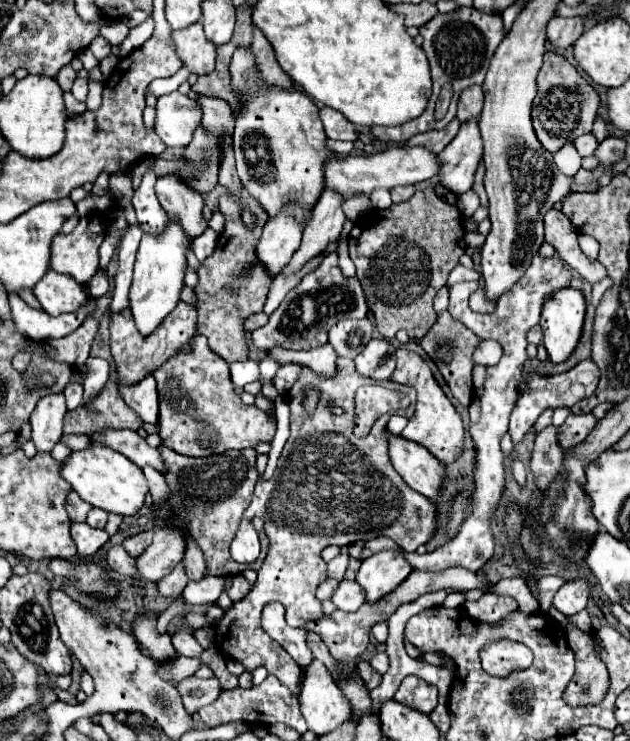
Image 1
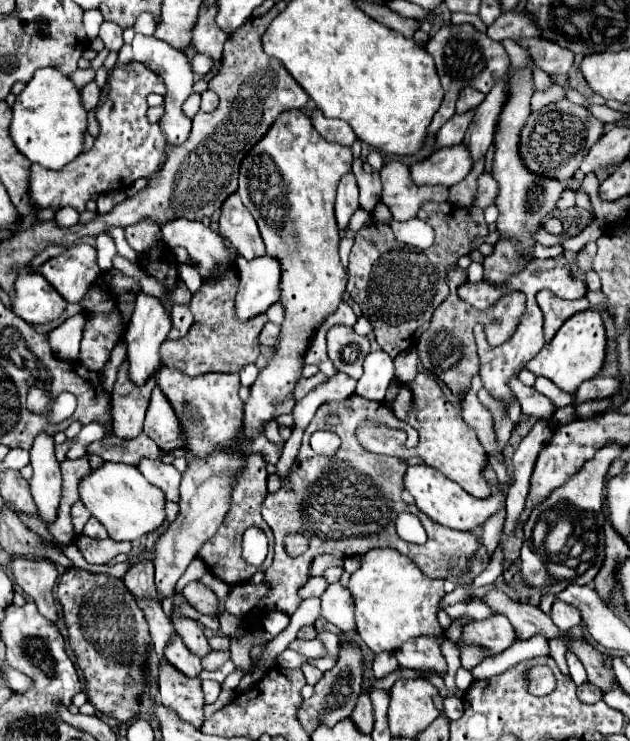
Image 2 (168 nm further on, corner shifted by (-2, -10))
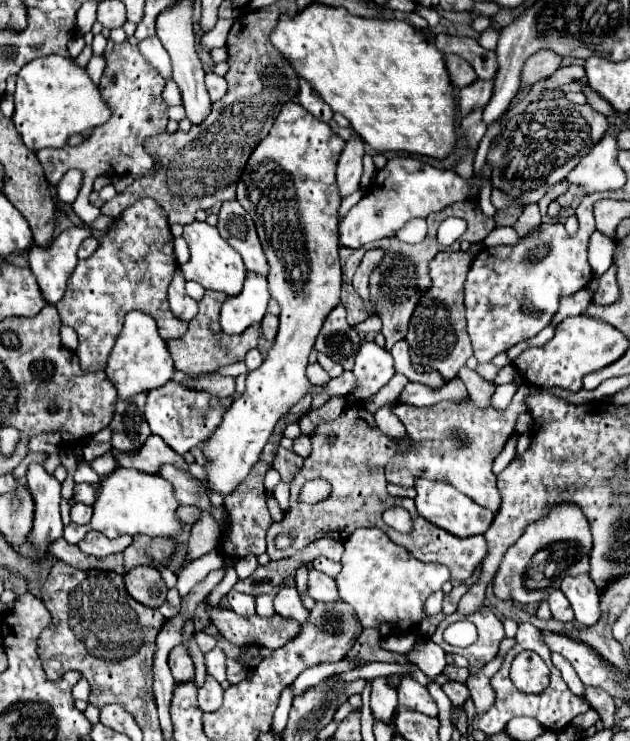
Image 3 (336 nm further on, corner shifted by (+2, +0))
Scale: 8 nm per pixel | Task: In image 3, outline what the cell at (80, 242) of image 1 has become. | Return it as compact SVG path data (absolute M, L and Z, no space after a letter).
M70 227L64 229L48 247L34 245L30 249L30 269L50 305L56 305L62 299L68 277L78 263L76 251L86 237L90 237L90 229Z

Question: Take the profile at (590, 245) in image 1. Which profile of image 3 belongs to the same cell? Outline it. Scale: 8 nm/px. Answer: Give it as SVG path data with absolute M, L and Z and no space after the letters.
M594 231L590 243L588 243L588 261L596 277L608 271L614 257L614 243L600 231Z

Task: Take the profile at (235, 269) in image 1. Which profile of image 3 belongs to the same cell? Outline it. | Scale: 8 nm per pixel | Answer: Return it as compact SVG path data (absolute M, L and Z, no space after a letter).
M206 293L206 295L216 295L216 297L202 297L198 301L198 315L188 323L188 331L184 333L184 337L174 339L174 341L166 341L176 369L180 369L180 371L184 371L188 375L212 373L212 371L216 371L220 367L242 361L244 355L258 345L258 337L260 337L260 325L252 325L240 335L226 335L224 331L214 333L210 329L210 323L220 319L220 305L224 303L226 297L224 297L224 293Z

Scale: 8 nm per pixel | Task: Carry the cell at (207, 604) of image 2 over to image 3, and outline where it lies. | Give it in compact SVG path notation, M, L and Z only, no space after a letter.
M208 599L204 603L206 603L206 613L210 621L216 625L216 629L220 631L220 635L236 643L238 647L256 643L260 647L278 649L280 645L286 645L288 641L292 641L296 633L300 633L300 625L296 621L286 621L280 615L274 615L268 619L258 615L240 617L232 609L226 609L220 605L212 607Z

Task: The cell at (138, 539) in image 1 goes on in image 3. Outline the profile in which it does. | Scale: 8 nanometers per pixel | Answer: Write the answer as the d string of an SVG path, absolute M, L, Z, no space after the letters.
M138 565L124 575L124 583L128 593L146 607L160 607L166 599L166 583L162 581L160 573L150 565Z

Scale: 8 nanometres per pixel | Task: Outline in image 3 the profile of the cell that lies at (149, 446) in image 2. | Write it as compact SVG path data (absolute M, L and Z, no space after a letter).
M150 435L148 441L140 449L136 449L136 453L120 453L120 451L112 449L112 455L116 457L116 461L122 467L134 467L134 469L140 469L144 473L158 473L160 465L164 465L164 463L176 465L176 467L180 467L184 471L188 469L188 465L182 459L182 455L178 455L176 451L172 451L156 435Z

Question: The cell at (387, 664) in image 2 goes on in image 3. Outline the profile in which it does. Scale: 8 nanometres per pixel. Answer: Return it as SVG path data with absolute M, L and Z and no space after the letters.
M376 677L372 679L372 713L376 719L382 721L390 721L392 711L396 709L398 703L398 695L396 689L390 685L388 677Z

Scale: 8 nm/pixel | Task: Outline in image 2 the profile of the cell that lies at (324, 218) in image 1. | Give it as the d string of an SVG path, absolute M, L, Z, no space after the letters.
M350 171L340 179L338 185L338 197L336 197L336 221L338 227L344 229L352 217L352 213L358 209L358 185L354 179L354 173Z

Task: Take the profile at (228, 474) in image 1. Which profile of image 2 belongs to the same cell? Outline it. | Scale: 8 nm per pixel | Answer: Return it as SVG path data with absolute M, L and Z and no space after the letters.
M252 453L248 459L246 459L246 469L244 473L238 477L238 483L236 483L236 489L232 491L232 507L224 519L224 523L220 525L220 529L214 533L214 537L210 537L202 549L200 549L200 559L206 561L206 565L212 569L212 573L216 577L220 577L224 583L228 585L238 585L238 583L244 583L248 581L256 571L258 567L254 565L248 565L244 559L242 559L242 535L248 527L256 525L260 527L269 541L268 555L261 566L261 571L265 571L272 563L274 557L274 536L270 527L266 525L266 521L262 519L262 513L260 513L260 505L264 501L264 497L268 495L268 489L266 489L266 481L268 481L268 471L266 471L266 461L262 457L262 453Z

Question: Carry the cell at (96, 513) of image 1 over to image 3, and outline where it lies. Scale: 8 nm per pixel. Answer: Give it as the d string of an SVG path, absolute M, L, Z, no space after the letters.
M74 503L70 509L70 517L76 525L88 525L92 519L92 507L82 505L82 503Z

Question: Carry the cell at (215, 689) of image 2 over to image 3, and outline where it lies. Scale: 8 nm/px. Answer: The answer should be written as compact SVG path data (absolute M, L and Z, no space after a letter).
M206 675L204 685L198 689L198 705L202 707L202 711L214 711L222 705L222 687L220 683L212 677Z

